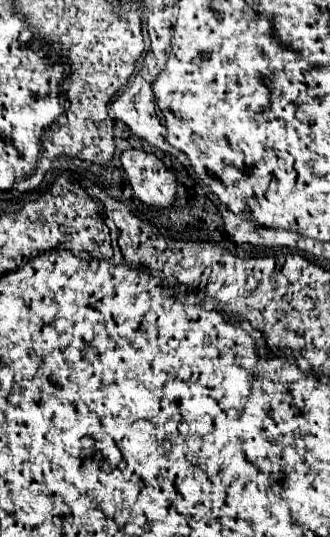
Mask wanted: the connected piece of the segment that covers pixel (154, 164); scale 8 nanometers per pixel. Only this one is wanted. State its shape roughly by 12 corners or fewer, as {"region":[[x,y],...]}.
{"region":[[126,150],[136,198],[156,210],[176,202],[178,180],[160,158]]}

